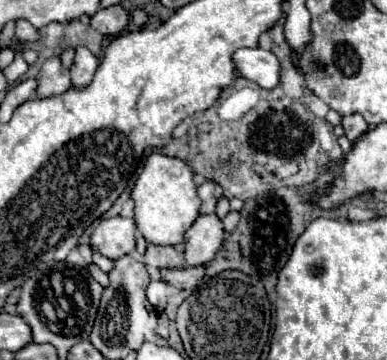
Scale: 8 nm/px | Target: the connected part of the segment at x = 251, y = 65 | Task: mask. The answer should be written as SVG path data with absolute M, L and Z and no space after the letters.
M261 47L237 49L233 53L233 65L241 77L255 81L263 89L273 89L279 85L281 67L271 51L265 51Z

